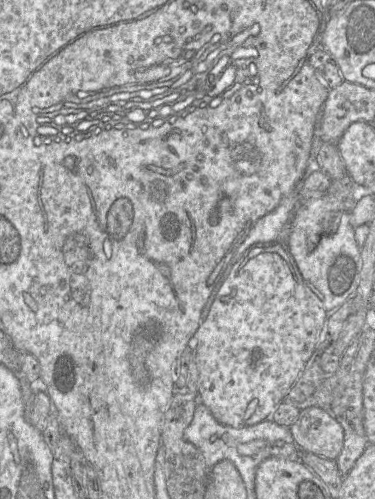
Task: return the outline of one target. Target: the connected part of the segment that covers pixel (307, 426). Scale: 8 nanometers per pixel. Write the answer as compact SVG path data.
M319 406L301 409L289 429L301 452L336 460L344 445L343 427L328 410Z

